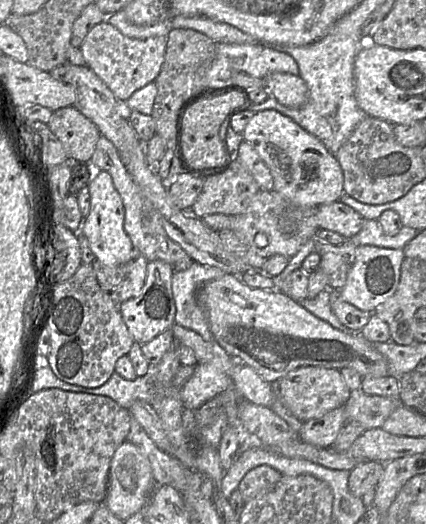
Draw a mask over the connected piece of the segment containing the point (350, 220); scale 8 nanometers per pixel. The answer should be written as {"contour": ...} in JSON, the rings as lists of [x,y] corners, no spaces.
{"contour":[[[341,201],[323,204],[317,208],[319,229],[329,230],[351,239],[362,228],[364,218]]]}

